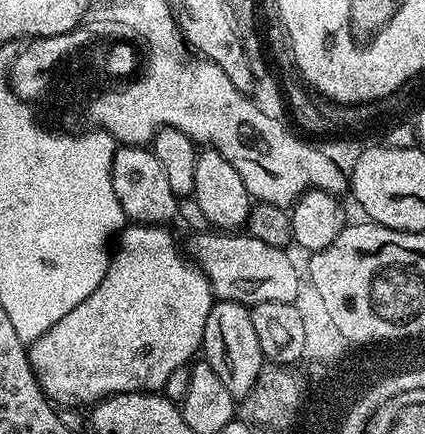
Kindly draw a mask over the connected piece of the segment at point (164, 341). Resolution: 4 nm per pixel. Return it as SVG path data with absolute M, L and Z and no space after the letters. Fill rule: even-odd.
M135 224L119 235L119 242L120 247L117 250L115 247L106 268L106 276L102 276L102 284L98 284L78 308L66 312L54 328L27 347L37 384L44 389L48 401L57 407L88 408L112 394L163 391L170 372L191 363L204 345L206 316L210 316L214 295L208 277L186 256L181 243L179 246L164 226Z

